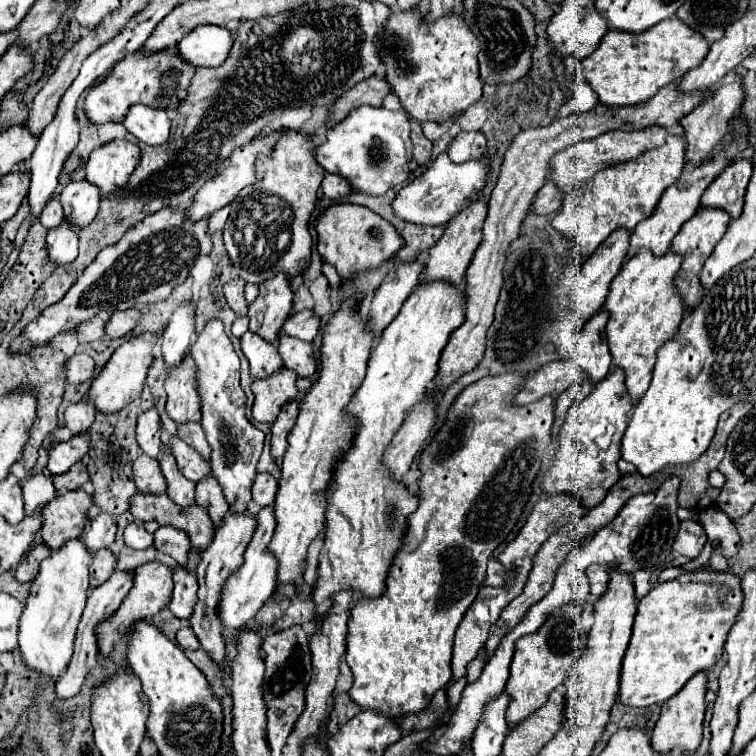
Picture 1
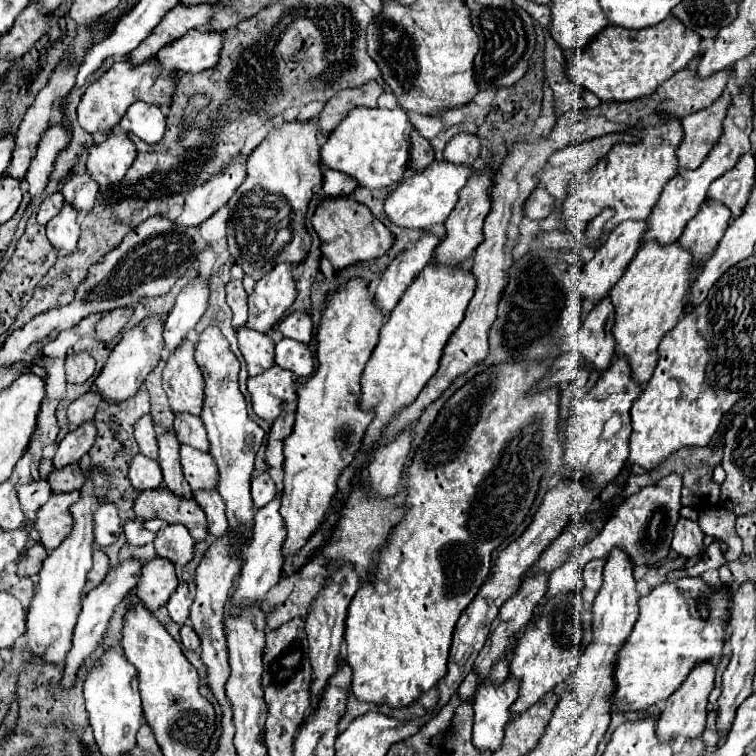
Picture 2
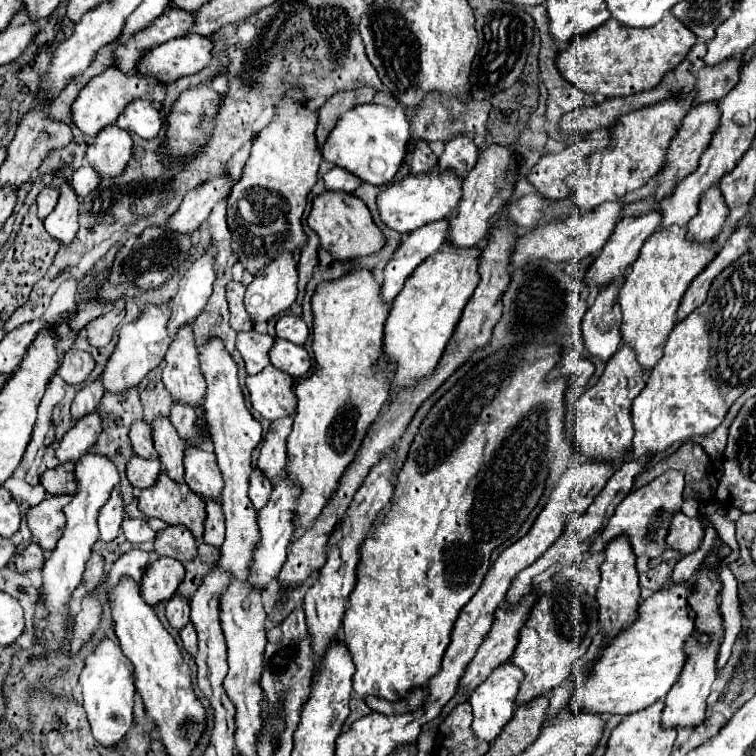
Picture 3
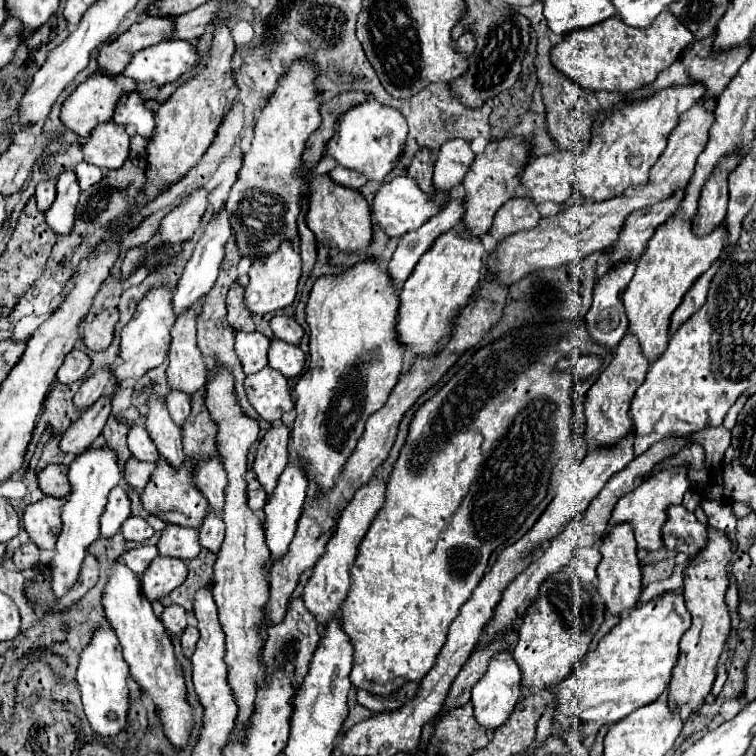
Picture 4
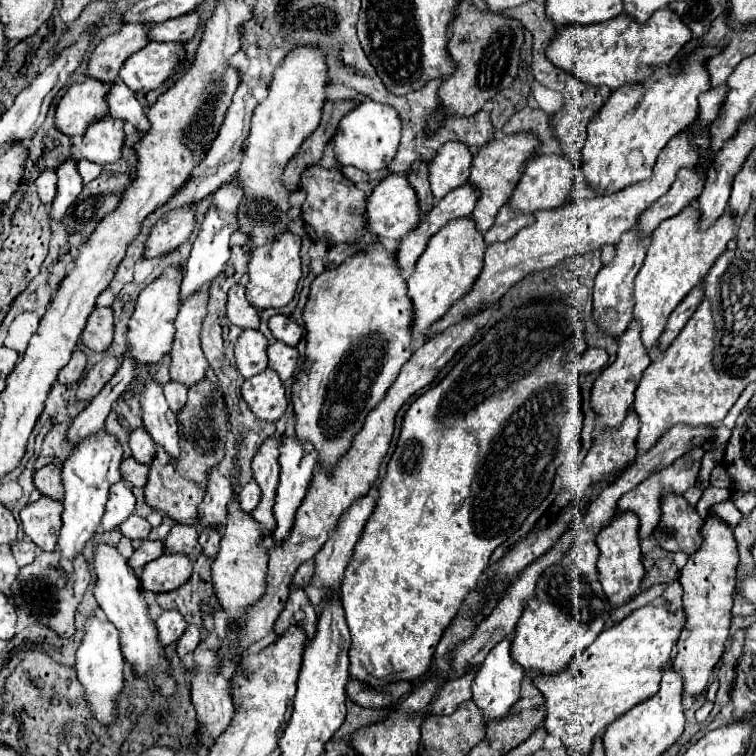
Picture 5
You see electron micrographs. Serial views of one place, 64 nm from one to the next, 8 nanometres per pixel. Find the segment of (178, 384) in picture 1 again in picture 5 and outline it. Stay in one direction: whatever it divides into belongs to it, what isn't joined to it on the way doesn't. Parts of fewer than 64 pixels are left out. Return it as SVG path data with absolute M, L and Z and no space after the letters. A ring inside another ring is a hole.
M200 288L200 292L196 292L196 296L188 296L188 300L182 302L182 308L176 318L176 338L174 338L174 344L170 350L170 356L172 356L170 378L180 380L186 386L200 382L208 370L208 360L200 346L200 332L202 332L202 322L206 316L206 306L208 306L208 290L210 288Z

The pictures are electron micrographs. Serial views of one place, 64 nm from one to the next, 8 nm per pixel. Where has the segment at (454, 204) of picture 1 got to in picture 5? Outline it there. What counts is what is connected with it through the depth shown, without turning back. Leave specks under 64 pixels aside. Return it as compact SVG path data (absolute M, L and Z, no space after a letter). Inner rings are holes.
M388 174L382 178L366 202L366 218L368 218L368 230L376 234L378 238L402 238L406 236L418 222L420 222L420 208L416 200L416 192L408 184L404 176Z

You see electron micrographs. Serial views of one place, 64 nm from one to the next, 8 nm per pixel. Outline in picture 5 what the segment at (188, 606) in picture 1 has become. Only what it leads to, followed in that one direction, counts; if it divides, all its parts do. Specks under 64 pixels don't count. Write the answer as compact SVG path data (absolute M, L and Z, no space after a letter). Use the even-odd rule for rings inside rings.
M164 612L158 620L156 620L156 630L158 630L158 640L162 646L168 646L172 642L176 642L184 630L186 630L186 622L180 616L180 612Z

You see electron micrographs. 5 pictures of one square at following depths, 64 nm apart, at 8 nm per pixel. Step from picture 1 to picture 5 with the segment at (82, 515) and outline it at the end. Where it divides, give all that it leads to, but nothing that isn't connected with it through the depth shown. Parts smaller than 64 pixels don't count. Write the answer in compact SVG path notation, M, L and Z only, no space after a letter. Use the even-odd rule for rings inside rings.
M42 496L38 502L20 510L20 520L26 536L44 552L56 550L56 540L62 528L62 502Z

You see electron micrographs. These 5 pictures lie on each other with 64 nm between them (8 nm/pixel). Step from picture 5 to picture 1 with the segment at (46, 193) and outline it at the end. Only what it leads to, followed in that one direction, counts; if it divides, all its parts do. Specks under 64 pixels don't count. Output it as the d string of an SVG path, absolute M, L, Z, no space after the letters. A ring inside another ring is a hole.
M52 198L52 200L48 200L48 204L46 204L44 212L40 214L38 222L40 222L44 228L54 228L54 226L58 226L58 224L62 222L62 218L64 218L64 212L62 212L60 200L58 200L58 198Z

